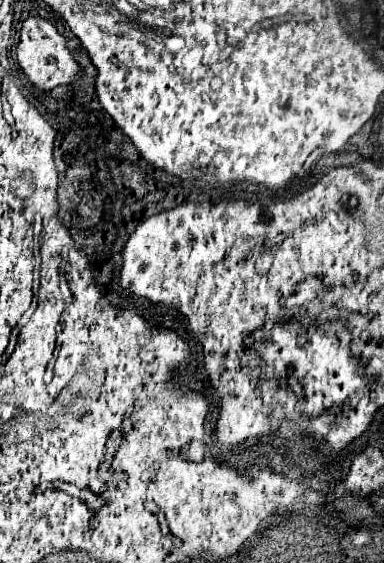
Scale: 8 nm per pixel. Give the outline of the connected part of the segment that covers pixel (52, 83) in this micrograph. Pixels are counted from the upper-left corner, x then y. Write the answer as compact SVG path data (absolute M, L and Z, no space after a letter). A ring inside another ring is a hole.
M31 16L23 22L21 28L21 40L17 46L17 60L29 78L29 82L39 90L53 90L57 86L73 86L75 78L81 74L81 66L75 62L75 58L69 54L69 48L65 46L63 36L57 32L57 28L37 16Z

